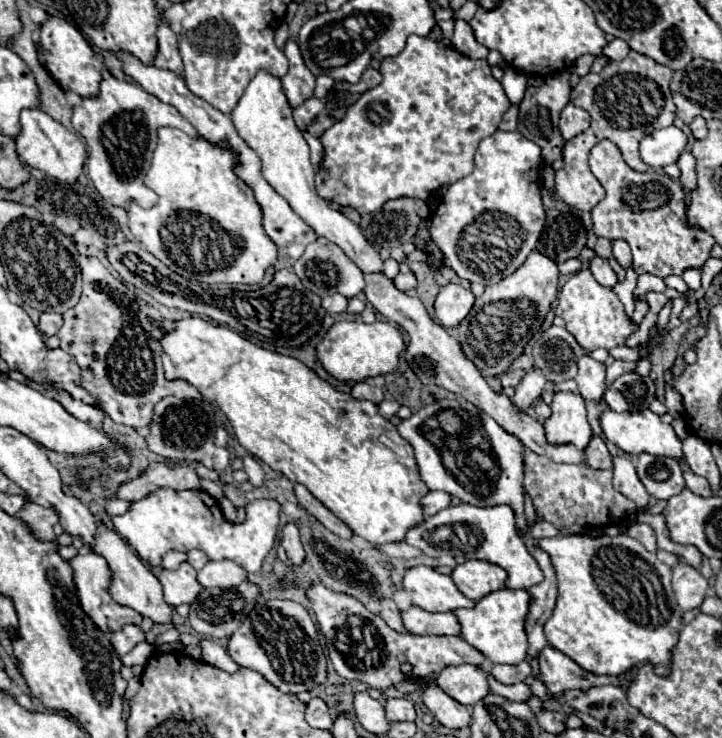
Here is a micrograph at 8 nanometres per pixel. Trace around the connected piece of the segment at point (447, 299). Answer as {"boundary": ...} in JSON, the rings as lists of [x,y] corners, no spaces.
{"boundary":[[[446,284],[440,288],[434,302],[434,318],[444,328],[458,326],[472,310],[474,294],[460,284]]]}

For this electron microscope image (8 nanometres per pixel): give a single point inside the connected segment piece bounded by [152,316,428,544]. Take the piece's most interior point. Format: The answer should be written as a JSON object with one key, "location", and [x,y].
{"location":[353,460]}

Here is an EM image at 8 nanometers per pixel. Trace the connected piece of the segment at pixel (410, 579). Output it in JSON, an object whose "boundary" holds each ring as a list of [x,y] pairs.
{"boundary":[[[412,566],[402,580],[404,590],[412,602],[428,612],[452,612],[454,608],[472,608],[474,602],[466,598],[450,576],[444,576],[428,566]]]}

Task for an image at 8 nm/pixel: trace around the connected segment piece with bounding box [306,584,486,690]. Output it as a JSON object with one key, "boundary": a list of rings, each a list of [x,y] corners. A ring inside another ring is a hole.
{"boundary":[[[312,584],[306,590],[306,598],[316,614],[316,622],[318,622],[318,630],[326,642],[326,652],[328,652],[328,660],[332,662],[334,670],[346,678],[346,680],[360,680],[366,682],[372,688],[378,690],[386,690],[398,682],[408,682],[416,676],[426,676],[426,674],[438,674],[444,666],[454,666],[454,664],[476,664],[480,666],[480,662],[486,662],[486,658],[478,652],[472,650],[472,646],[468,646],[460,636],[414,636],[414,634],[400,634],[396,630],[392,630],[378,614],[372,614],[368,608],[364,608],[364,604],[344,592],[336,592],[324,584]],[[402,664],[410,664],[412,666],[412,674],[406,676],[402,672]]]}

